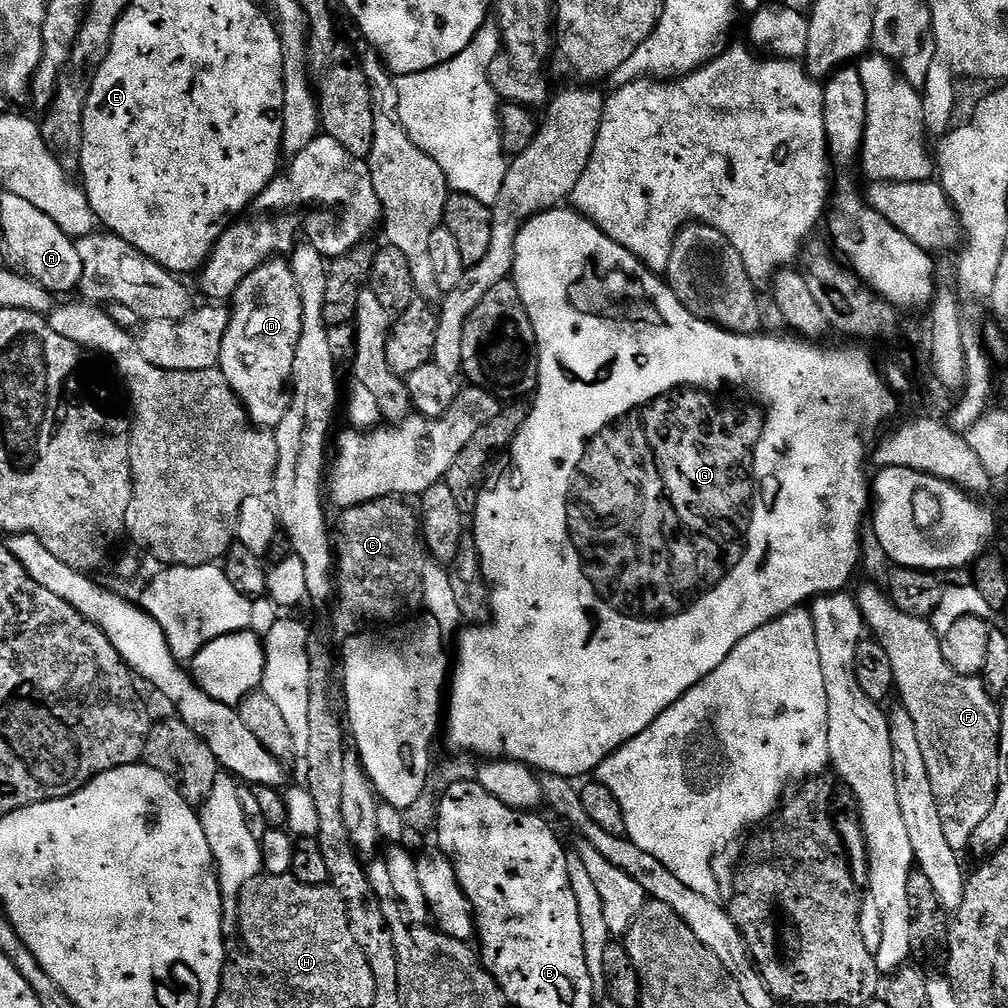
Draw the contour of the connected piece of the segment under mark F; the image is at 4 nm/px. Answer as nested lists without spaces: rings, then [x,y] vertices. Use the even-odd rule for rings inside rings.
[[[872,582],[865,583],[860,589],[855,589],[856,605],[860,607],[860,613],[864,619],[867,631],[880,643],[882,650],[886,650],[886,654],[890,654],[890,666],[894,666],[895,691],[898,693],[898,696],[900,692],[900,698],[898,698],[899,703],[904,706],[909,712],[910,717],[914,720],[914,727],[918,734],[918,743],[922,748],[922,755],[925,759],[927,773],[930,776],[930,783],[934,790],[938,812],[942,818],[943,833],[946,834],[946,839],[950,842],[953,850],[959,854],[963,853],[963,848],[967,849],[971,845],[974,830],[978,830],[978,826],[982,823],[982,818],[986,818],[986,814],[990,814],[990,806],[994,806],[996,787],[998,786],[998,726],[1000,725],[1000,713],[998,711],[997,701],[988,695],[988,689],[984,687],[983,679],[980,676],[963,676],[962,674],[958,674],[942,658],[940,637],[933,631],[931,623],[928,620],[914,618],[910,614],[902,614],[902,610],[898,610],[898,606],[892,604],[891,596],[888,595],[883,587],[877,586]]]

